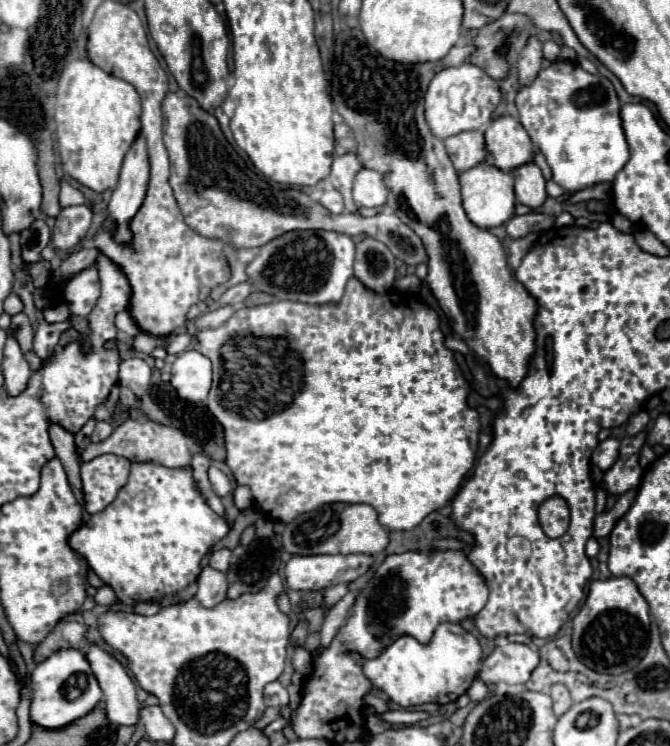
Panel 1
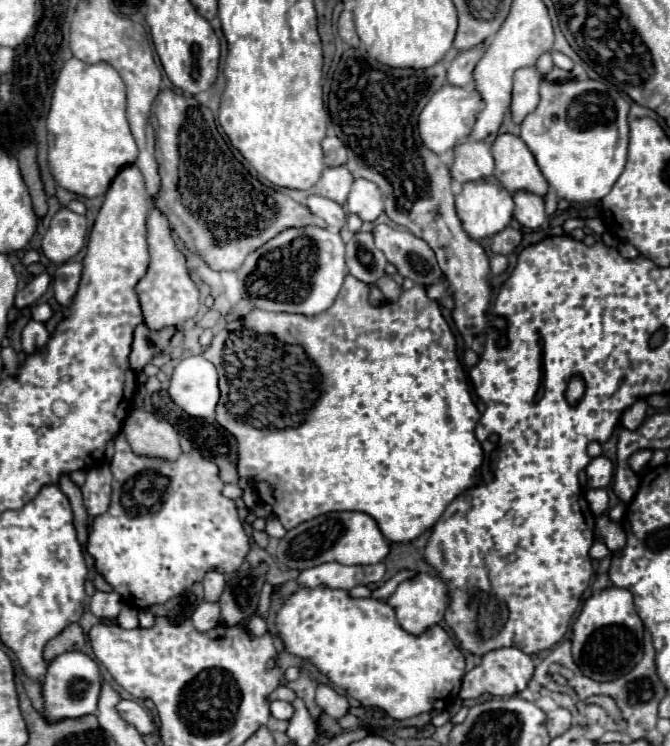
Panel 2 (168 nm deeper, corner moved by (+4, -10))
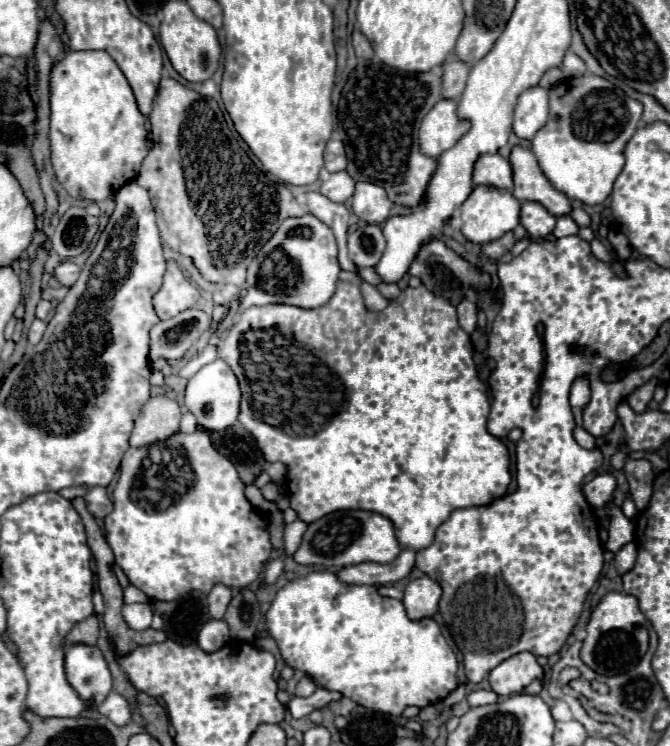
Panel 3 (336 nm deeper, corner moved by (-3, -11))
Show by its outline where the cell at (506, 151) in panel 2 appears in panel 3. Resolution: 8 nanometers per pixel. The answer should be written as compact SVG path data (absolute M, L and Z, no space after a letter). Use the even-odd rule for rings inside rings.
M514 146L510 150L510 164L514 174L512 192L520 202L540 202L552 216L564 216L572 210L572 202L562 192L558 192L540 170L532 150L524 146Z

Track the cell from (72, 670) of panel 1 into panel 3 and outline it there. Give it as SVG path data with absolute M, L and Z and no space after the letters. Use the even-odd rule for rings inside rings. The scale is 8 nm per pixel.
M74 644L66 650L64 658L66 678L82 700L102 704L104 696L112 690L112 674L106 666L102 652L96 646Z

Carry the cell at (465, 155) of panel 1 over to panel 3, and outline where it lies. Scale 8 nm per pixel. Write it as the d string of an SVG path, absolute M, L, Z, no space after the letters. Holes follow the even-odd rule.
M484 154L478 156L474 164L474 174L472 182L486 184L486 186L496 186L496 188L512 188L512 168L506 158L500 154Z

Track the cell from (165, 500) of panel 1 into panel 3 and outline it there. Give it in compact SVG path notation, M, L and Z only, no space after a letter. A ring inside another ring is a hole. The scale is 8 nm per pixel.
M196 430L194 434L174 434L164 442L156 442L152 446L144 446L144 448L128 448L122 464L120 464L120 478L116 482L116 488L112 492L112 502L114 502L114 510L104 518L104 530L106 530L106 542L110 544L116 564L124 570L124 574L128 576L130 584L140 588L150 600L176 600L178 596L184 596L192 590L200 590L200 592L210 592L210 588L214 584L226 584L230 588L244 588L250 586L262 572L264 562L268 560L270 552L272 552L272 544L268 538L268 530L266 530L266 518L260 516L260 512L246 500L244 496L244 484L240 482L234 464L224 458L210 442L210 436L202 430Z

